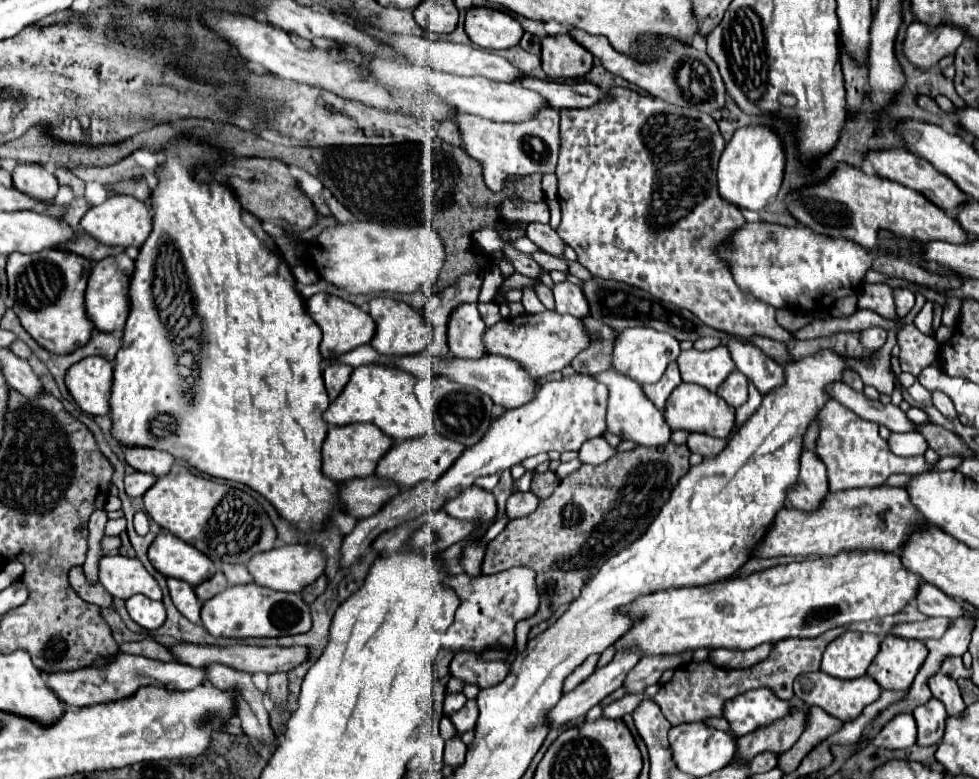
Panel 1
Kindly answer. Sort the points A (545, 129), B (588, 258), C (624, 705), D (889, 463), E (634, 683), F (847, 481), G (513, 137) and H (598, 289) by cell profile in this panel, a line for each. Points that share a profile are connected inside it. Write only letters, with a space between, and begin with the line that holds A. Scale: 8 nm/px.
A G
B
C
D F
E
H

